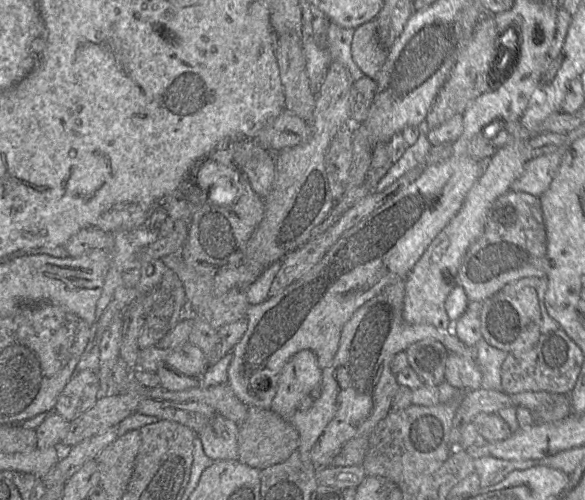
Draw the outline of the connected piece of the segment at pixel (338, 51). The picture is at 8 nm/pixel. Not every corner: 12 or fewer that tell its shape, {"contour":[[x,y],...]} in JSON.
{"contour":[[330,22],[326,45],[331,62],[352,80],[364,73],[351,53],[354,30]]}

